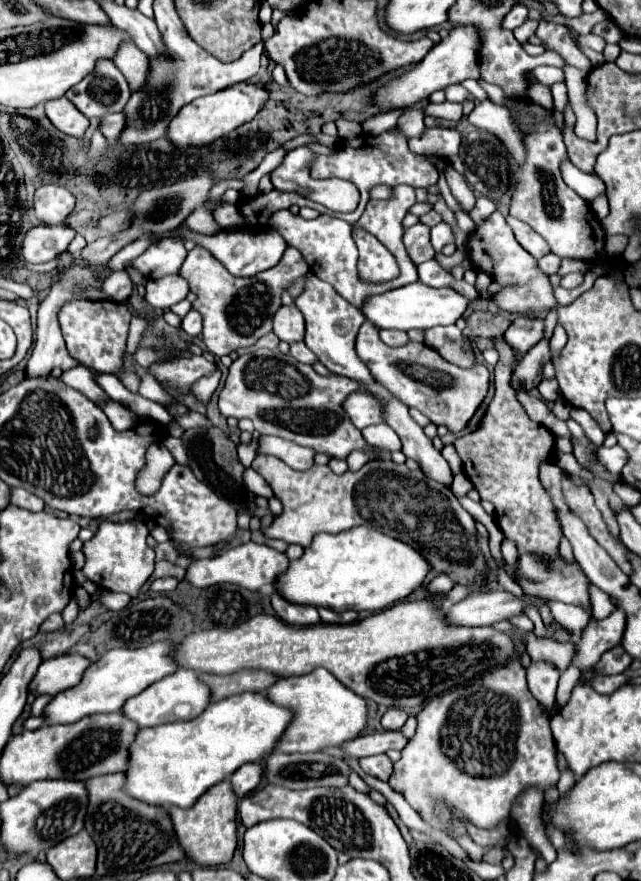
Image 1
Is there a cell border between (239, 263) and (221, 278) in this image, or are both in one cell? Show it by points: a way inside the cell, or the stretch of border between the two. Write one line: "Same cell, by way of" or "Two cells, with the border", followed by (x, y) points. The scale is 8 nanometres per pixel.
Two cells, with the border (196, 246), (201, 246), (210, 252), (232, 276), (236, 278), (249, 278), (276, 266), (282, 259), (287, 245)

